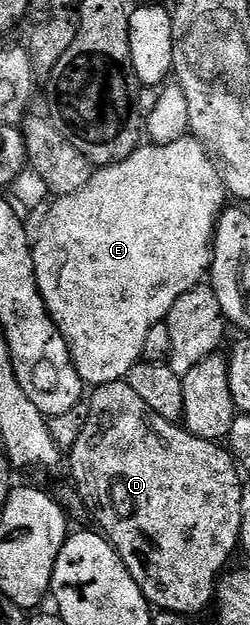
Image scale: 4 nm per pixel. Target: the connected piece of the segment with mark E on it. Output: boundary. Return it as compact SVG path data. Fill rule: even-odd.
M185 135L167 145L155 143L139 145L135 153L128 155L128 159L115 165L101 166L94 172L92 179L88 179L88 183L84 183L84 187L80 187L80 191L67 197L58 197L55 205L49 206L48 223L32 245L36 283L40 287L40 295L48 307L56 327L70 344L70 354L76 371L87 386L97 387L129 378L132 367L142 360L144 338L148 335L148 327L156 327L156 323L165 321L166 316L172 311L176 299L180 299L180 295L192 291L207 276L214 243L214 230L218 227L218 219L222 216L227 201L228 194L215 158L197 137Z

